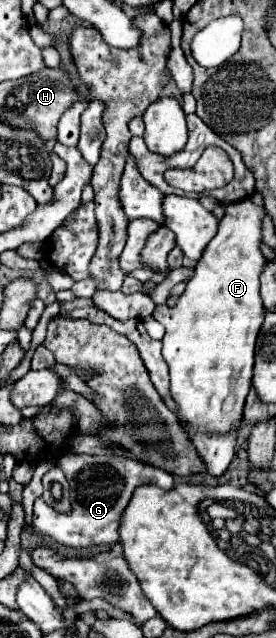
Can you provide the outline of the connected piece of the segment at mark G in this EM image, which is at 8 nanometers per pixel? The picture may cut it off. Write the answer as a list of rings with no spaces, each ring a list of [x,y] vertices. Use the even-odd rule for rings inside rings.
[[[62,455],[60,467],[70,483],[72,509],[68,513],[60,513],[48,507],[42,499],[36,499],[32,525],[38,533],[44,533],[72,549],[86,549],[92,545],[116,545],[120,519],[132,497],[134,487],[150,483],[158,485],[160,489],[172,489],[174,485],[174,477],[170,473],[124,455]]]

